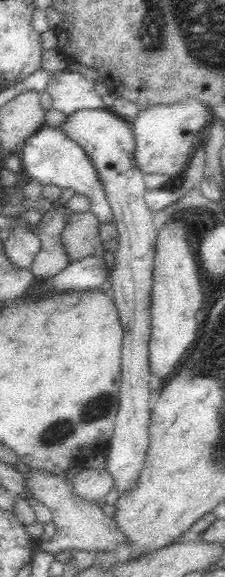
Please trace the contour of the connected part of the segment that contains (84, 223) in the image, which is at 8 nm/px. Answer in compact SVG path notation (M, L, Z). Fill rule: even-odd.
M92 211L72 213L61 232L61 243L68 256L68 264L74 264L88 256L104 256L99 228L101 222Z

